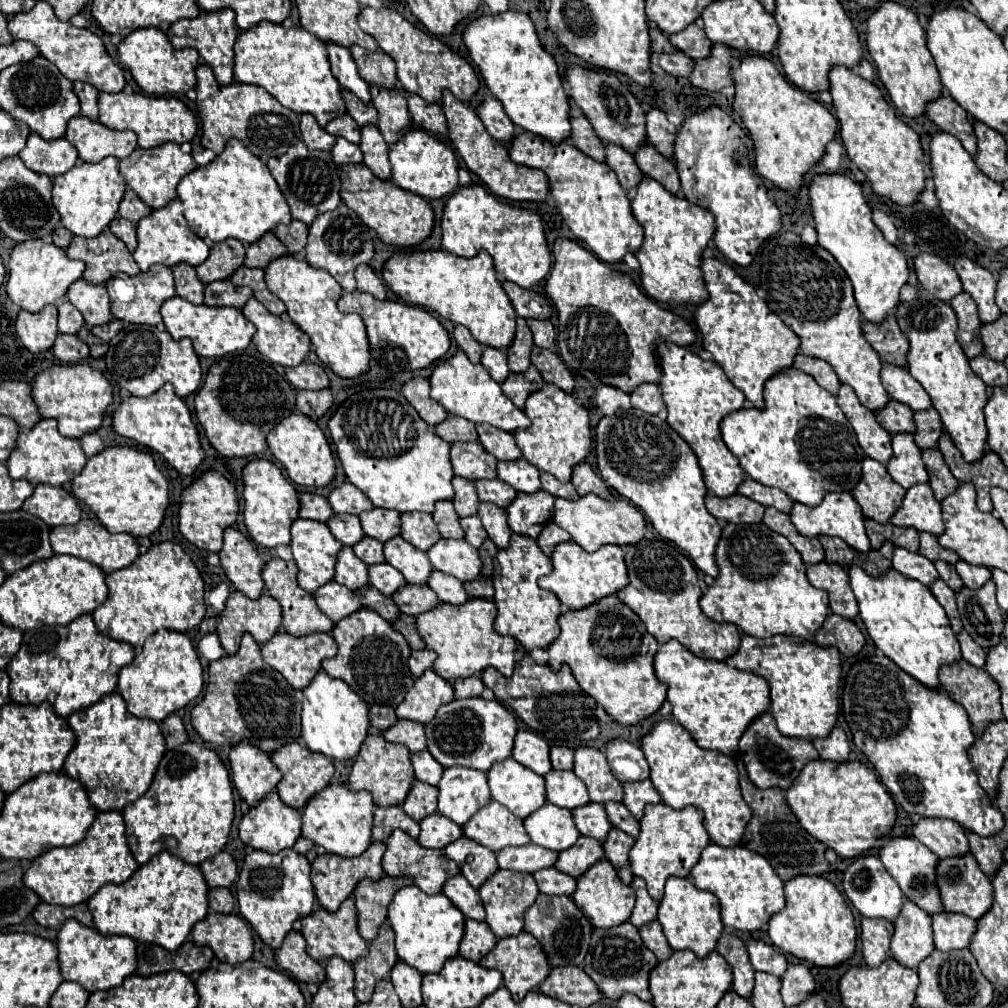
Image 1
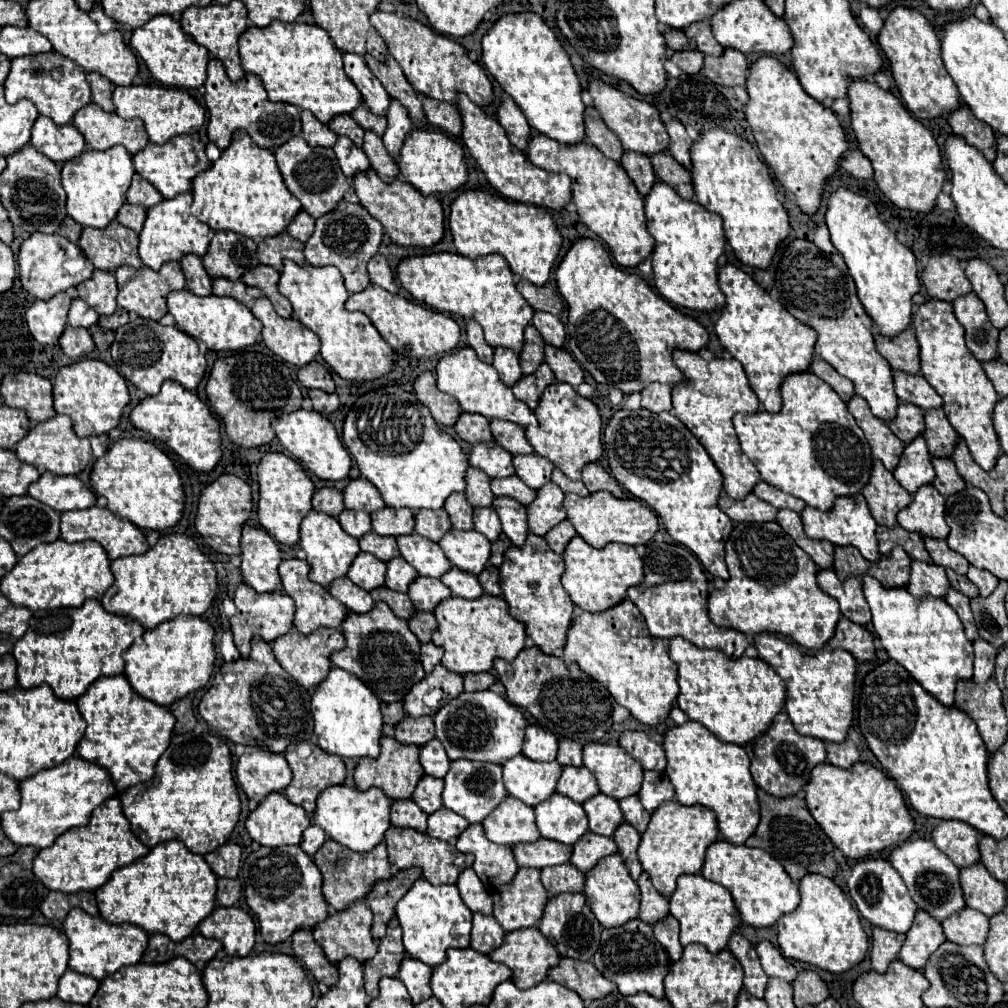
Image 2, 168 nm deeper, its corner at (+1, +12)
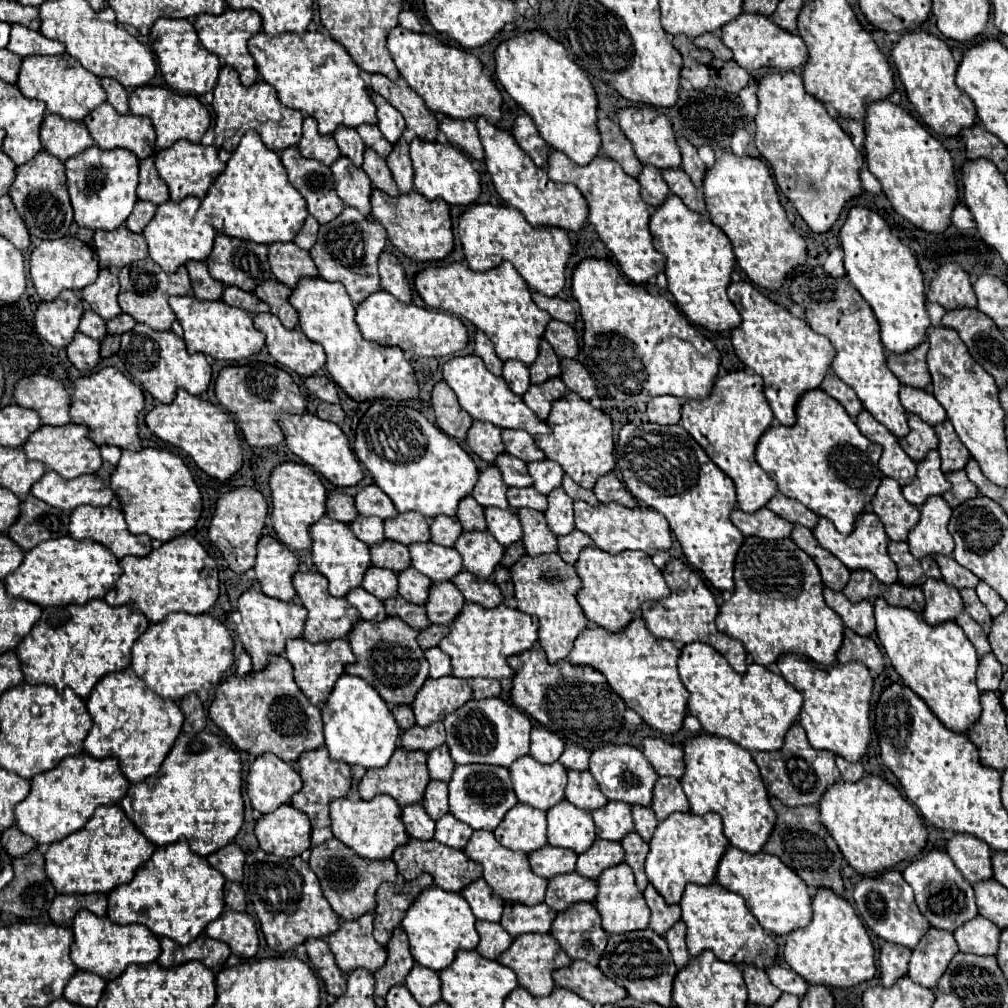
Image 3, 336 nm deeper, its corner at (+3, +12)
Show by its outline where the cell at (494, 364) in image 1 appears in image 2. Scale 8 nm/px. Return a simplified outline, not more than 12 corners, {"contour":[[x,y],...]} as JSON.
{"contour":[[494,348],[492,366],[500,380],[512,386],[520,376],[514,350]]}

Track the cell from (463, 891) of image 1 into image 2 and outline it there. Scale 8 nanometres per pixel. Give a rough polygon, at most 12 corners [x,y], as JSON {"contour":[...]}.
{"contour":[[472,868],[456,882],[472,912],[492,914],[490,890]]}

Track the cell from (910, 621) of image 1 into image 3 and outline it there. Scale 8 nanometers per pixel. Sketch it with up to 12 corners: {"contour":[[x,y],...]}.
{"contour":[[874,602],[902,682],[948,730],[982,712],[978,656],[956,622]]}

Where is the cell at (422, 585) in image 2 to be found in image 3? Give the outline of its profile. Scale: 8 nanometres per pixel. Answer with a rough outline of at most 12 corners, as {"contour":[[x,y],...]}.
{"contour":[[434,582],[426,604],[432,624],[448,626],[466,604],[454,582]]}

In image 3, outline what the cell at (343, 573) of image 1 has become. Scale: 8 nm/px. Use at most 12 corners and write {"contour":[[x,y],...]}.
{"contour":[[372,566],[362,588],[378,600],[398,596],[398,574]]}

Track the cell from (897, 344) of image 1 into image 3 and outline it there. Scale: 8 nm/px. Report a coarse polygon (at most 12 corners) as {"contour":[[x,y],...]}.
{"contour":[[928,344],[906,356],[888,354],[900,384],[928,390]]}

